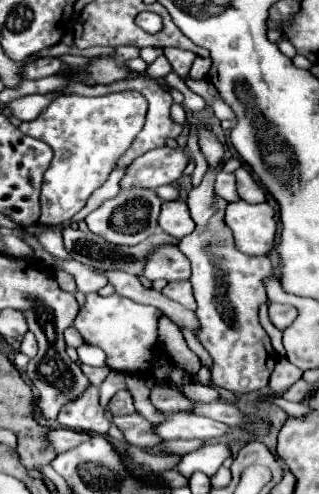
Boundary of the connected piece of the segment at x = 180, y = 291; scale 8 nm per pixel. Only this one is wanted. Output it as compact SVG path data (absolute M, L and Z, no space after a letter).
M179 280L179 282L169 282L165 288L163 288L163 294L183 306L187 306L189 310L195 310L195 298L193 298L193 290L189 288L189 282L187 280Z

